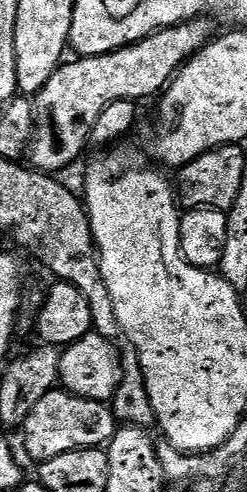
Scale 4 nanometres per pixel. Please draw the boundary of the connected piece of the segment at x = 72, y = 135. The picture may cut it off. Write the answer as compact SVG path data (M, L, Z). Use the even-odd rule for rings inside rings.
M206 18L186 20L171 28L162 28L159 32L153 32L145 36L136 44L129 44L126 48L118 48L115 52L109 52L103 56L83 56L74 58L74 61L63 62L58 69L48 78L48 82L40 89L37 96L33 97L34 105L34 133L30 139L28 160L37 171L47 174L62 174L69 164L78 160L82 151L87 151L92 134L92 126L96 126L96 118L105 110L111 102L121 100L133 100L142 102L145 96L157 97L169 85L172 77L178 69L196 55L199 50L209 44L212 39L210 33L211 21Z

